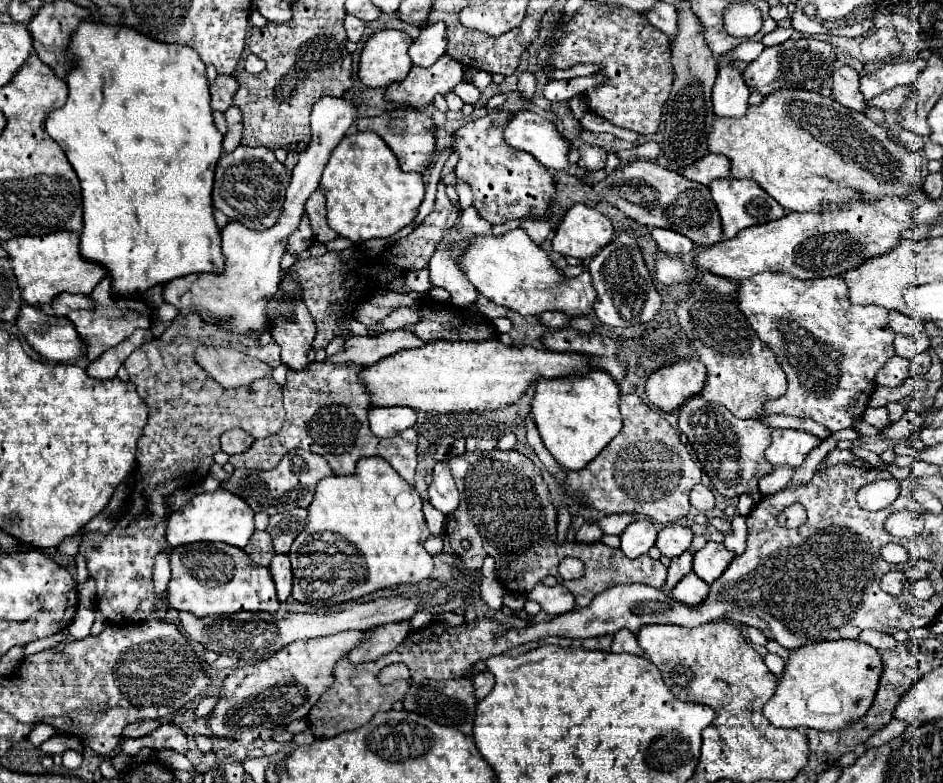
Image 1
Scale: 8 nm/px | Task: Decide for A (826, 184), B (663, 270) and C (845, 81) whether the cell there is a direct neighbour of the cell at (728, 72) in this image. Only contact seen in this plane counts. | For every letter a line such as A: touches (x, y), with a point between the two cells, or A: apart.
A: touches (733, 117)
B: apart
C: apart

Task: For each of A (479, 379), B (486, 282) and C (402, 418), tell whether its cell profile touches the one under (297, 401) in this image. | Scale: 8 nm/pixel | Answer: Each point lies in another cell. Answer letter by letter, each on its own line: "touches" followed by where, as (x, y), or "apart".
A: touches (364, 386)
B: apart
C: touches (378, 435)

